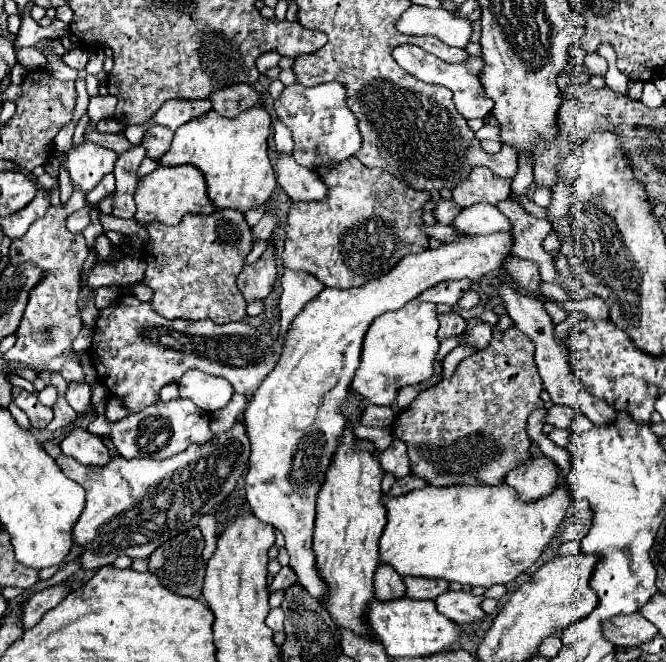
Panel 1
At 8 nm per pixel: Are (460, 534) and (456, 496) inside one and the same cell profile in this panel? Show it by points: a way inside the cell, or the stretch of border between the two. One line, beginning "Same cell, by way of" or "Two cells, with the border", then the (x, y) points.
Same cell, by way of (452, 513)

